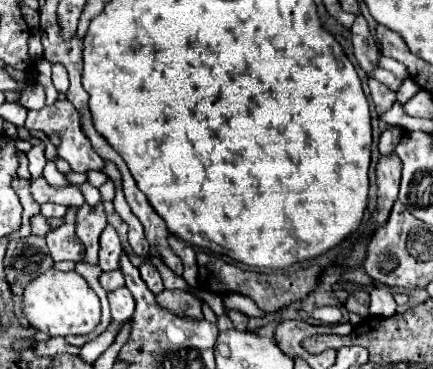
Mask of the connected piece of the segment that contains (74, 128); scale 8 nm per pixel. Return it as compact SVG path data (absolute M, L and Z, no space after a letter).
M56 100L56 106L44 106L42 110L30 110L26 128L52 134L58 132L62 144L58 156L64 158L72 170L90 172L104 170L104 160L92 152L88 138L80 130L80 114L68 100Z

